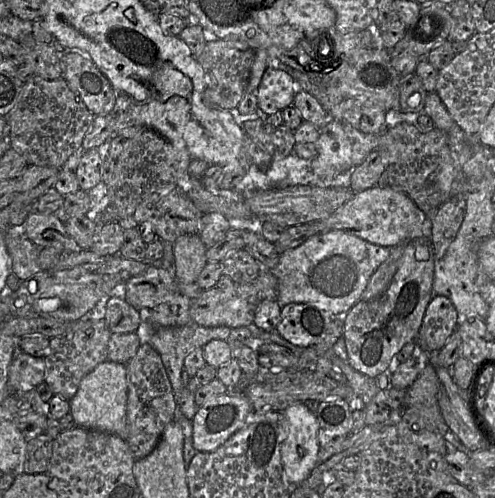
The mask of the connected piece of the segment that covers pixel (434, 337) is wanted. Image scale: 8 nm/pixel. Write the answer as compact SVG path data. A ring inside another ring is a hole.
M435 295L428 307L418 335L418 348L438 352L458 326L458 311L446 296Z

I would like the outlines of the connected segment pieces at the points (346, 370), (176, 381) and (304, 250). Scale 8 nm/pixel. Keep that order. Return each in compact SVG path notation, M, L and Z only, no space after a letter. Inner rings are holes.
M328 350L324 356L328 357L333 365L333 369L341 371L349 387L354 392L354 398L349 400L351 411L355 408L363 409L379 391L386 390L390 385L390 372L385 372L376 378L368 377L356 371L348 362L341 360L332 350Z
M177 293L170 301L162 303L153 309L144 312L144 319L153 326L158 326L150 335L143 335L144 340L159 353L181 413L192 420L197 413L199 406L195 402L194 394L189 388L184 387L182 382L182 372L184 369L184 359L195 348L203 347L212 339L228 339L231 328L227 326L205 327L192 322L190 317L190 298Z
M325 230L311 236L299 246L280 255L272 269L278 279L277 302L281 307L288 303L306 303L317 306L335 316L344 316L361 298L371 276L392 253L393 246L380 246L361 239L344 230Z

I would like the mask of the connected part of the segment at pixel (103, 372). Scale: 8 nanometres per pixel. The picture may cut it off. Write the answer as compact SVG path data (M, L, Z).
M106 360L98 364L80 382L76 394L70 399L70 412L77 426L89 429L96 429L127 440L128 420L127 420L127 369L126 364Z

